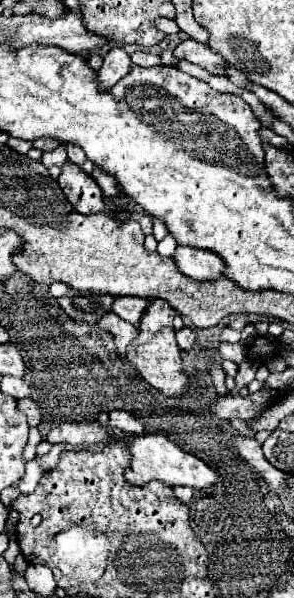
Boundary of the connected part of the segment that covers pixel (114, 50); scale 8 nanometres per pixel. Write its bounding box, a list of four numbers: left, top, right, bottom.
[98,46,130,88]

